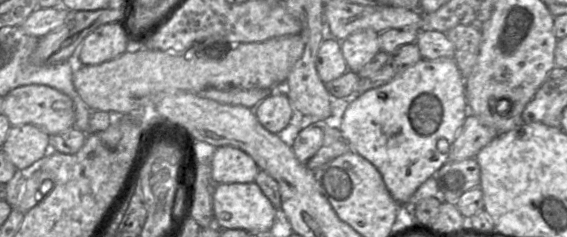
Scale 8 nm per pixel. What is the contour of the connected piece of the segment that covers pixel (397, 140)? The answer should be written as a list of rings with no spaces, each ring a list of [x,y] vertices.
[[[454,58],[422,59],[401,69],[389,83],[352,97],[339,129],[352,151],[377,168],[392,198],[404,205],[428,178],[449,161],[452,145],[468,114],[465,79]]]

